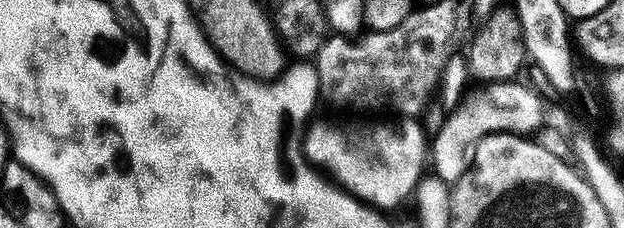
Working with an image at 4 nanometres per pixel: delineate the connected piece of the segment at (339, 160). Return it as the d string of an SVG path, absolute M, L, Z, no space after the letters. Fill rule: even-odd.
M402 118L397 122L399 124L370 124L363 132L353 132L352 129L341 128L338 124L311 123L304 132L305 159L313 167L333 177L351 197L378 210L394 208L401 200L406 200L409 196L411 199L415 195L418 182L424 175L422 163L428 160L428 137L423 131L423 125L414 118Z

